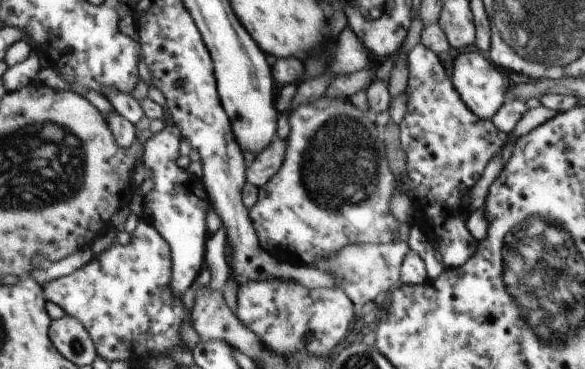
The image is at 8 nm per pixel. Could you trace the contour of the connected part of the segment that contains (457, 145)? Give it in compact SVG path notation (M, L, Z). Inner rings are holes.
M418 43L410 53L408 53L408 85L406 91L408 95L408 109L404 119L398 123L400 127L400 147L406 155L406 175L410 179L410 201L414 209L414 225L418 225L434 245L434 251L442 255L444 269L458 269L466 265L470 257L478 251L478 237L470 233L470 215L472 209L464 205L464 193L476 183L480 177L484 165L498 153L500 147L504 147L508 135L500 129L494 127L492 121L476 117L468 105L462 101L460 93L456 91L452 79L446 77L438 57L434 51L426 49L422 43Z

